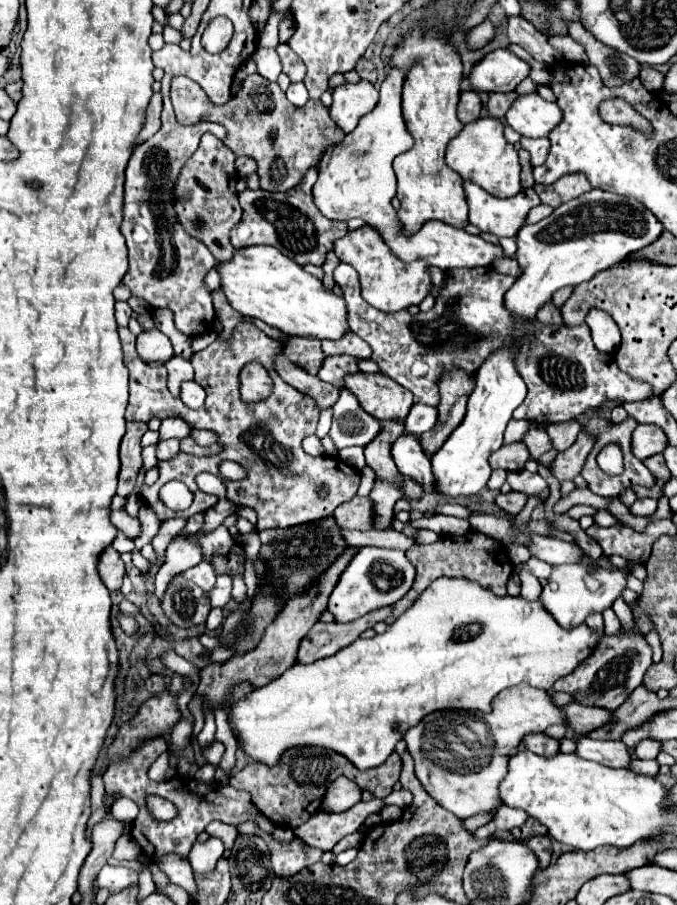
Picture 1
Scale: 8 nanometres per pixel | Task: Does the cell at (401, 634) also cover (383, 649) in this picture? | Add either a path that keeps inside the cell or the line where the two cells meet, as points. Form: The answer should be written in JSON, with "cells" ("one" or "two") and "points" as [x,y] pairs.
{"cells":"one","points":[[389,640]]}

